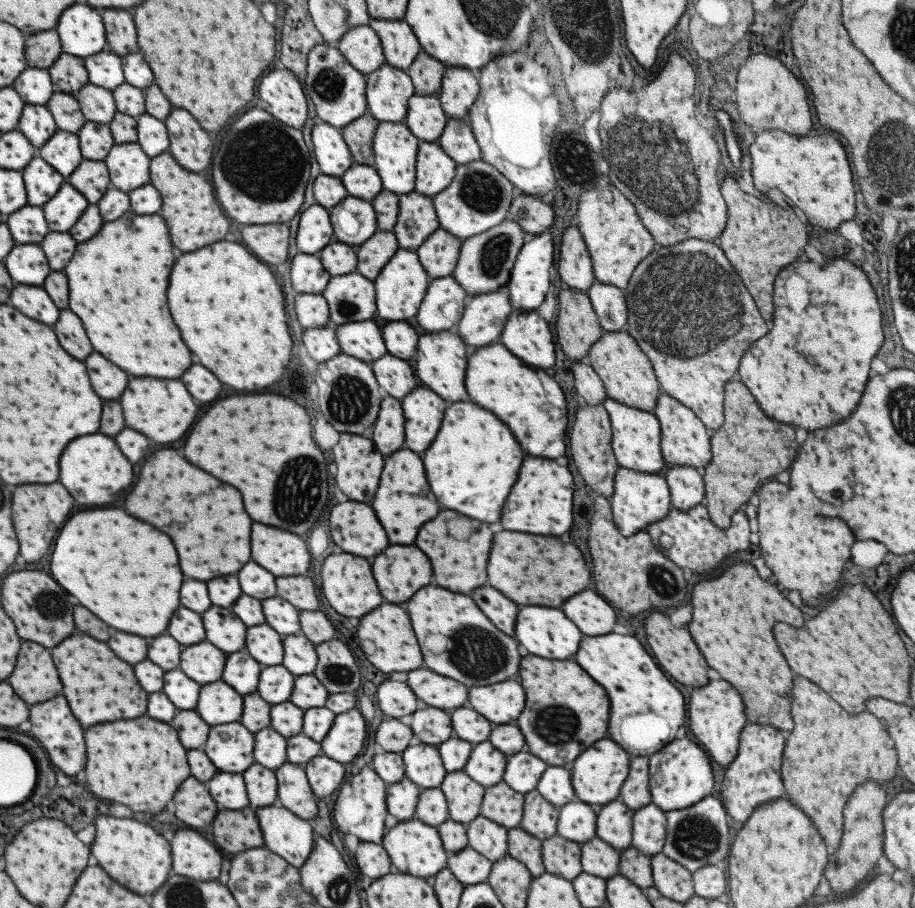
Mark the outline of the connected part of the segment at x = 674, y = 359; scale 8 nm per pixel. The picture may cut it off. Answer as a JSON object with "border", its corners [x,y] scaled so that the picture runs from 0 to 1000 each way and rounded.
{"border":[[[760,262],[744,264],[733,272],[718,270],[692,296],[681,325],[685,337],[683,363],[710,399],[722,432],[753,449],[776,476],[784,474],[791,461],[792,422],[804,414],[805,401],[819,377],[840,363],[790,276],[780,265]]]}

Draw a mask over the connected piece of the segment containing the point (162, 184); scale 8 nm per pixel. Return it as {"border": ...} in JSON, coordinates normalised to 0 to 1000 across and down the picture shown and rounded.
{"border":[[[184,167],[168,172],[163,177],[162,187],[163,202],[172,207],[176,216],[174,238],[180,242],[187,269],[191,273],[196,273],[198,278],[209,278],[222,273],[224,269],[237,267],[248,258],[250,244],[242,236],[242,229],[233,218],[233,207],[222,194],[202,189]]]}

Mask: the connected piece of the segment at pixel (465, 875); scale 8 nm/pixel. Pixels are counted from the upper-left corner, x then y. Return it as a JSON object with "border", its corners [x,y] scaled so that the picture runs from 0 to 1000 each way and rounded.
{"border":[[[511,932],[502,938],[490,941],[487,955],[504,974],[531,971],[538,949]]]}

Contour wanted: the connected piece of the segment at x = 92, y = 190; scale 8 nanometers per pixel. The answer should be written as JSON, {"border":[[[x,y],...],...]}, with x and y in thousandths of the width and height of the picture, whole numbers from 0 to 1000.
{"border":[[[90,175],[83,187],[70,195],[70,200],[84,208],[96,224],[106,222],[120,206],[115,180],[94,175]]]}

